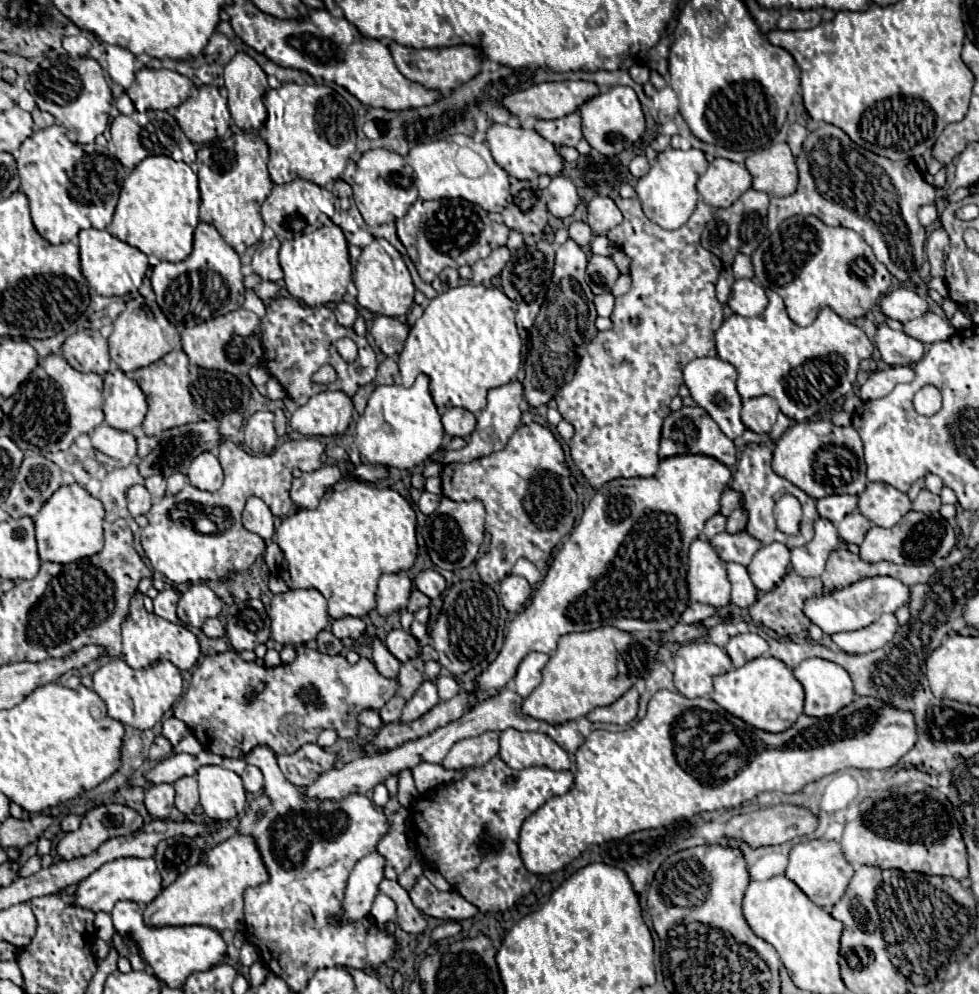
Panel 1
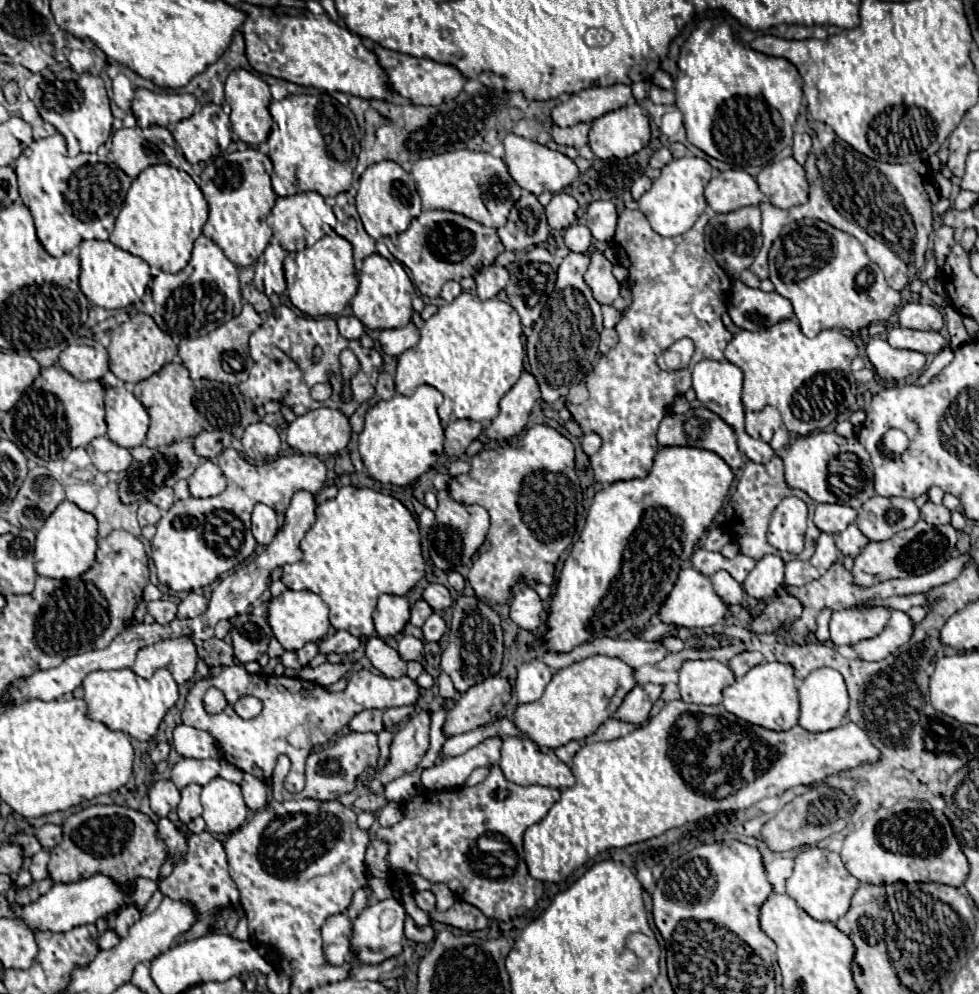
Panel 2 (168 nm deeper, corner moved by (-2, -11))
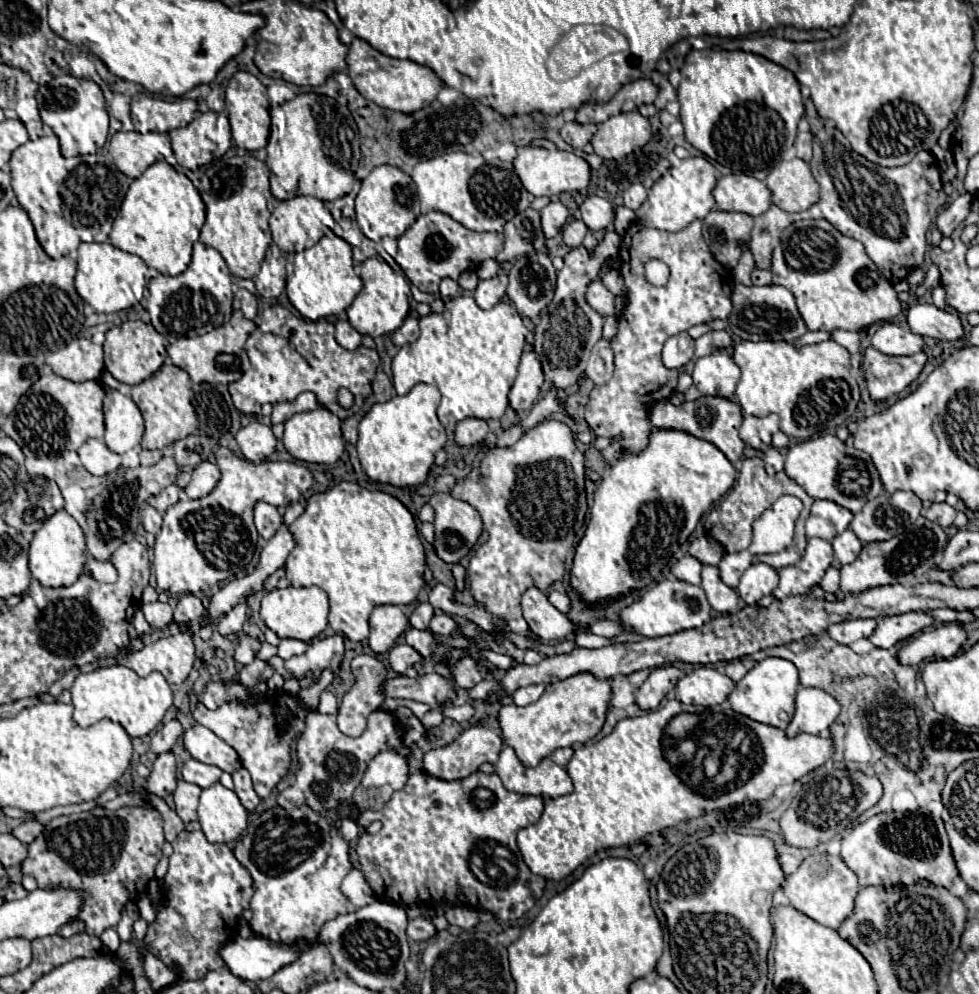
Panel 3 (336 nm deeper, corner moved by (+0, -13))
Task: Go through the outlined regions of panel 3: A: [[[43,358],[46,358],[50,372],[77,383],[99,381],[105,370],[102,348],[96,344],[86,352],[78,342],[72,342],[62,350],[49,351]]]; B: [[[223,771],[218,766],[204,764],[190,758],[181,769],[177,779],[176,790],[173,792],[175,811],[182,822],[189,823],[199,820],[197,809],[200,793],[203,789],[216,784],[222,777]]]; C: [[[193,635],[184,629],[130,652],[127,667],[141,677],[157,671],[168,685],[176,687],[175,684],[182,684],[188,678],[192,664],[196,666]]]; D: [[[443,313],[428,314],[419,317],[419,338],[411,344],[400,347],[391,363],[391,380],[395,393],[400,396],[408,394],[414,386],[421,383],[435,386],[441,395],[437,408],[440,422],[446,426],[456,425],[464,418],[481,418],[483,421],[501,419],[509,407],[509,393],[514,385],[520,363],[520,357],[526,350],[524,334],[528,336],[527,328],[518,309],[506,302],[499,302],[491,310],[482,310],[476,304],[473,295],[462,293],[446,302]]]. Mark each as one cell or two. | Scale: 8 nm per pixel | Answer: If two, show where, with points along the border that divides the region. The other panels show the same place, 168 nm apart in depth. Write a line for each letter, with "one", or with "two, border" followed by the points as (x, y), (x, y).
A: one
B: two, border (178, 777), (191, 783), (203, 788)
C: one
D: one

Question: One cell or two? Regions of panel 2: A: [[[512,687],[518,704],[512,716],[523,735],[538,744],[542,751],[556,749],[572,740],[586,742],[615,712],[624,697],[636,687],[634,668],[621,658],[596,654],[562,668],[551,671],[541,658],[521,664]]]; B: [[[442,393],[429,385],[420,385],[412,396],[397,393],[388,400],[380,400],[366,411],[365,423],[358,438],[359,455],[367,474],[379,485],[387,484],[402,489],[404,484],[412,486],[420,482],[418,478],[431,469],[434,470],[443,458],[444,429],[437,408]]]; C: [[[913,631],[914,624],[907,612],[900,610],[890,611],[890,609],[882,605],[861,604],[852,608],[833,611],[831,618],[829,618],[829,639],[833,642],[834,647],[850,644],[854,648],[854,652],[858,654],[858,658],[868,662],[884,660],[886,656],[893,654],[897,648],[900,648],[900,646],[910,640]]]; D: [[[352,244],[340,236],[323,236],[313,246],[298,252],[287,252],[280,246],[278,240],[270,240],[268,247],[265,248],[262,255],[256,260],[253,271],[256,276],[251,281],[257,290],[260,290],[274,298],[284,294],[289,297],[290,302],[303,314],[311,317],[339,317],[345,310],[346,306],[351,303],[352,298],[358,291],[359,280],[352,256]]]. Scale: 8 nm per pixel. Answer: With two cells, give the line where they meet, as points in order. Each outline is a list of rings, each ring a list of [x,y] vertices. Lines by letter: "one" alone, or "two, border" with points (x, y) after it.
A: two, border (554, 672), (538, 699), (529, 703), (518, 704)
B: one
C: two, border (891, 611), (887, 623), (874, 637), (860, 639), (851, 645)
D: two, border (289, 252), (282, 261), (286, 283), (285, 294)

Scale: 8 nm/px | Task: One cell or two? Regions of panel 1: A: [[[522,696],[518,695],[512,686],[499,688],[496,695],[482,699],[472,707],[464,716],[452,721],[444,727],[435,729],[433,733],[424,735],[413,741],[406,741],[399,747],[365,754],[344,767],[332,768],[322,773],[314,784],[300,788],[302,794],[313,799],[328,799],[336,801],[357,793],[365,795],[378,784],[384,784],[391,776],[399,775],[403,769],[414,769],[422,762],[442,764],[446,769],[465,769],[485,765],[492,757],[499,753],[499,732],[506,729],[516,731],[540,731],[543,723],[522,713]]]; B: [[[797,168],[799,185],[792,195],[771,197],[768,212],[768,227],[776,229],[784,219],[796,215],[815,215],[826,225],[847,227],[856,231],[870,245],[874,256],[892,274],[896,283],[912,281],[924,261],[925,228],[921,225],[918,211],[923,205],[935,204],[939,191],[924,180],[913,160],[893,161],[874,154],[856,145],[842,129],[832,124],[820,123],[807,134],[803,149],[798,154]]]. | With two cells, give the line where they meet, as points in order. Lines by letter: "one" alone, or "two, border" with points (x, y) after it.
A: two, border (498, 732), (484, 731), (476, 736), (458, 740), (447, 751), (442, 759), (442, 763)
B: one

